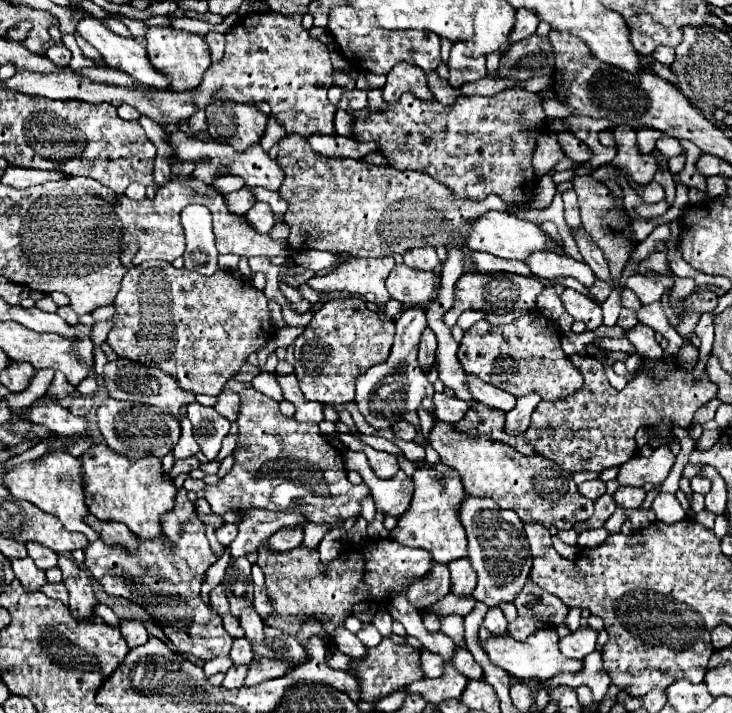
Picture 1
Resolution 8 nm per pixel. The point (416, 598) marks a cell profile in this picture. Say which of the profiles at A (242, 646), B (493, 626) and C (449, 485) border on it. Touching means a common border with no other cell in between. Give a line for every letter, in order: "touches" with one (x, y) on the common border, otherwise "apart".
A: apart
B: apart
C: touches (440, 563)

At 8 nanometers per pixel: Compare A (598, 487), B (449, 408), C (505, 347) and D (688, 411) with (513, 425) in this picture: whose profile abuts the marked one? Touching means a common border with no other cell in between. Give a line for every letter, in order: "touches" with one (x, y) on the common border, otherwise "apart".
A: apart
B: apart
C: touches (531, 391)
D: touches (525, 428)

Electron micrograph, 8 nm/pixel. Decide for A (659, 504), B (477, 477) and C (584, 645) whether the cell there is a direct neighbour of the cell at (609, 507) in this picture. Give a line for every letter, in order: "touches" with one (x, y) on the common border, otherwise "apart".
A: apart
B: touches (588, 518)
C: apart

